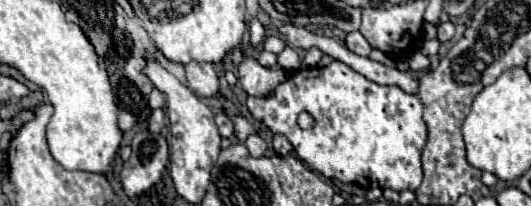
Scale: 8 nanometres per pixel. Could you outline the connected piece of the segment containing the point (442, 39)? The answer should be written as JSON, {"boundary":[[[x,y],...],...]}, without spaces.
{"boundary":[[[439,23],[439,27],[437,27],[437,39],[439,39],[439,43],[441,45],[445,45],[447,41],[451,41],[453,39],[453,35],[455,35],[455,25],[453,23]]]}

